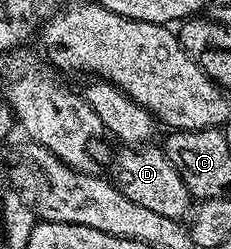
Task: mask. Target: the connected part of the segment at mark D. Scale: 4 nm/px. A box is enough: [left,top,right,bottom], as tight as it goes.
[114,146,193,220]

